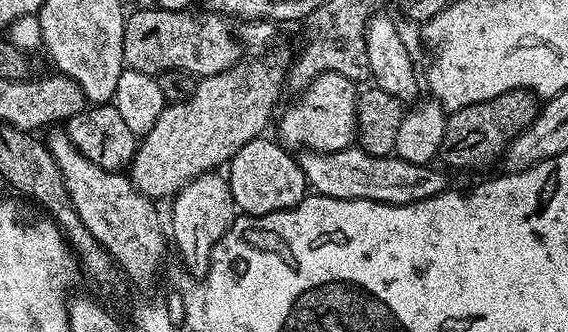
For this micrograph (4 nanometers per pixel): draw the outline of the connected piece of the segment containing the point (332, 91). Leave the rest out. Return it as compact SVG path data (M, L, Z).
M326 72L313 78L299 96L277 120L277 136L288 149L308 152L336 152L356 143L359 123L357 102L360 89L356 81L336 72Z

